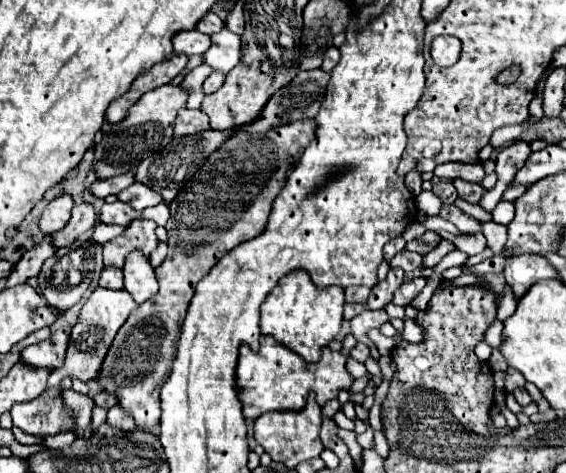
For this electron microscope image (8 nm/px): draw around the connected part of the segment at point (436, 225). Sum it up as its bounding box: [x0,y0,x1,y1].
[423,217,461,235]

